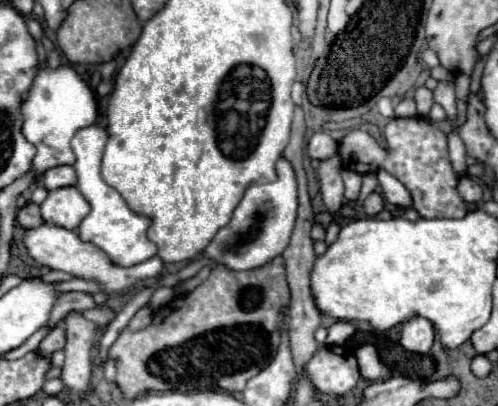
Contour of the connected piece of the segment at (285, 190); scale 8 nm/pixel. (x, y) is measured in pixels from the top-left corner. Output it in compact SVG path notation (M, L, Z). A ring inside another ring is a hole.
M284 157L276 163L276 171L278 179L274 183L256 183L244 193L240 205L234 209L230 223L222 227L204 249L206 259L214 259L216 263L232 271L246 271L262 267L264 263L282 255L282 251L290 243L290 235L296 221L298 185L294 169Z

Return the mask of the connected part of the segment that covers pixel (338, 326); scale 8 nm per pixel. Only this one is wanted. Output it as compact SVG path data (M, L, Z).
M336 321L330 329L328 329L328 337L326 337L326 345L344 345L346 339L356 331L354 323L348 321Z

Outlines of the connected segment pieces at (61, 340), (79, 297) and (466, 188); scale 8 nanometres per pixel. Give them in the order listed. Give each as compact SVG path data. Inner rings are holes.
M54 327L54 329L50 331L50 335L46 335L44 341L40 343L38 353L42 353L42 355L52 355L54 351L64 349L64 345L66 345L66 331L64 331L64 327Z
M62 293L58 295L58 301L50 313L50 327L58 325L70 311L84 311L96 307L94 297L88 293Z
M460 177L458 193L466 203L480 203L482 201L482 187L472 177Z

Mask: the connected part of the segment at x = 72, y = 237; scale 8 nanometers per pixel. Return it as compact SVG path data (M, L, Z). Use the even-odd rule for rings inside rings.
M42 223L40 227L34 229L24 229L24 245L30 253L30 257L40 263L46 265L50 269L60 269L60 271L68 271L74 277L82 277L82 279L98 279L102 283L102 291L106 293L122 293L124 289L132 287L136 281L146 279L146 277L156 277L160 275L160 271L164 269L164 263L160 257L152 257L140 265L134 265L130 269L122 269L116 265L110 265L108 257L94 247L92 243L84 243L80 241L76 231L58 227L58 225L46 225Z

